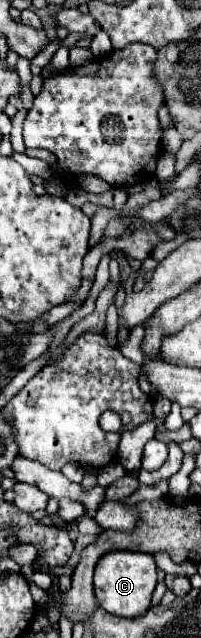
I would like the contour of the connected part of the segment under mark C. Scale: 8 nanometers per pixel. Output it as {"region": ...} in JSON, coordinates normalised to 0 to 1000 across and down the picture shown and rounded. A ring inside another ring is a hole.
{"region":[[[552,864],[473,889],[473,936],[493,951],[582,967],[692,967],[751,951],[751,933],[781,917],[781,886],[761,870],[692,870],[692,864]]]}

